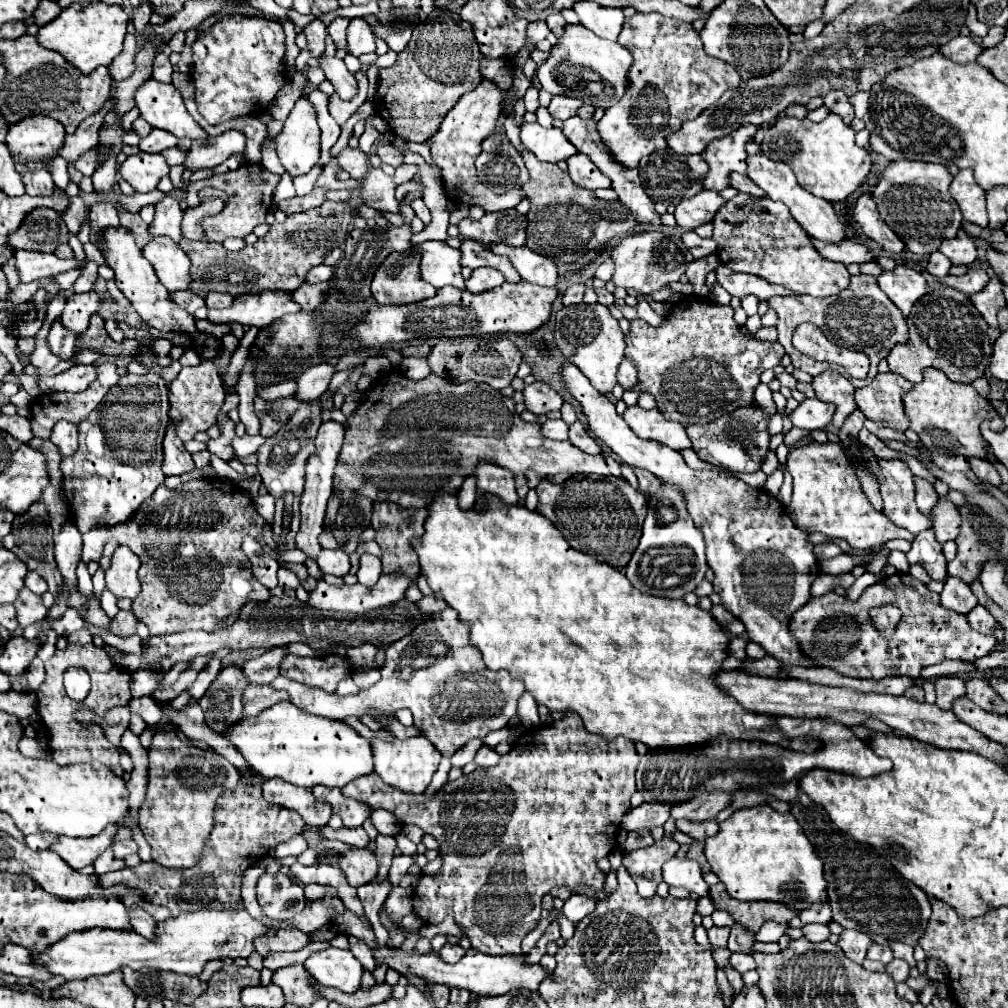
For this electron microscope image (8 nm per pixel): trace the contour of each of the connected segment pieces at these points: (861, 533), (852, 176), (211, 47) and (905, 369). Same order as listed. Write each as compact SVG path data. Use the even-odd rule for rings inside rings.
M812 443L794 449L788 455L786 469L794 477L794 493L786 511L802 531L820 531L828 539L844 539L856 551L872 549L874 545L886 543L888 539L896 537L908 541L908 531L896 527L886 519L884 513L878 513L870 505L840 445Z
M828 115L822 123L812 123L808 119L784 117L764 135L762 153L772 161L788 163L794 171L798 183L812 195L826 199L830 203L846 201L868 177L872 167L870 151L854 143L852 127L844 125L838 115Z
M232 15L216 21L192 45L196 103L200 115L216 125L242 115L262 115L286 81L284 31L278 21Z
M944 285L932 289L916 303L916 307L912 307L908 325L910 343L894 347L886 359L892 373L900 373L912 383L920 383L922 371L928 367L944 371L956 383L972 383L974 379L984 377L992 357L992 343L988 337L990 327L964 293Z

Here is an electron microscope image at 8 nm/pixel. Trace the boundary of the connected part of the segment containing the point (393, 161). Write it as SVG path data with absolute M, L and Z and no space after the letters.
M388 143L378 145L376 153L378 153L378 157L382 159L382 163L388 163L388 165L392 165L392 167L398 167L398 165L404 163L404 155L402 155L402 151L396 149L394 145L388 145Z

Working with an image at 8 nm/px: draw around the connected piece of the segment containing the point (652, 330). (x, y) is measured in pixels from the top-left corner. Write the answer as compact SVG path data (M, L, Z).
M688 295L684 297L684 301L672 307L672 311L658 327L652 327L642 319L630 321L624 357L636 365L642 393L650 393L656 399L658 411L666 419L678 421L682 425L710 423L724 413L736 411L738 407L754 405L754 389L760 383L762 371L774 369L784 357L784 349L778 341L756 341L744 335L732 315L732 307L724 307L712 303L710 299L700 299L696 295Z

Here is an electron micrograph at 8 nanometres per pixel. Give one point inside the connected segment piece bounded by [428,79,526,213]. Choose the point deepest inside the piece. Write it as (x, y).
(454, 148)

